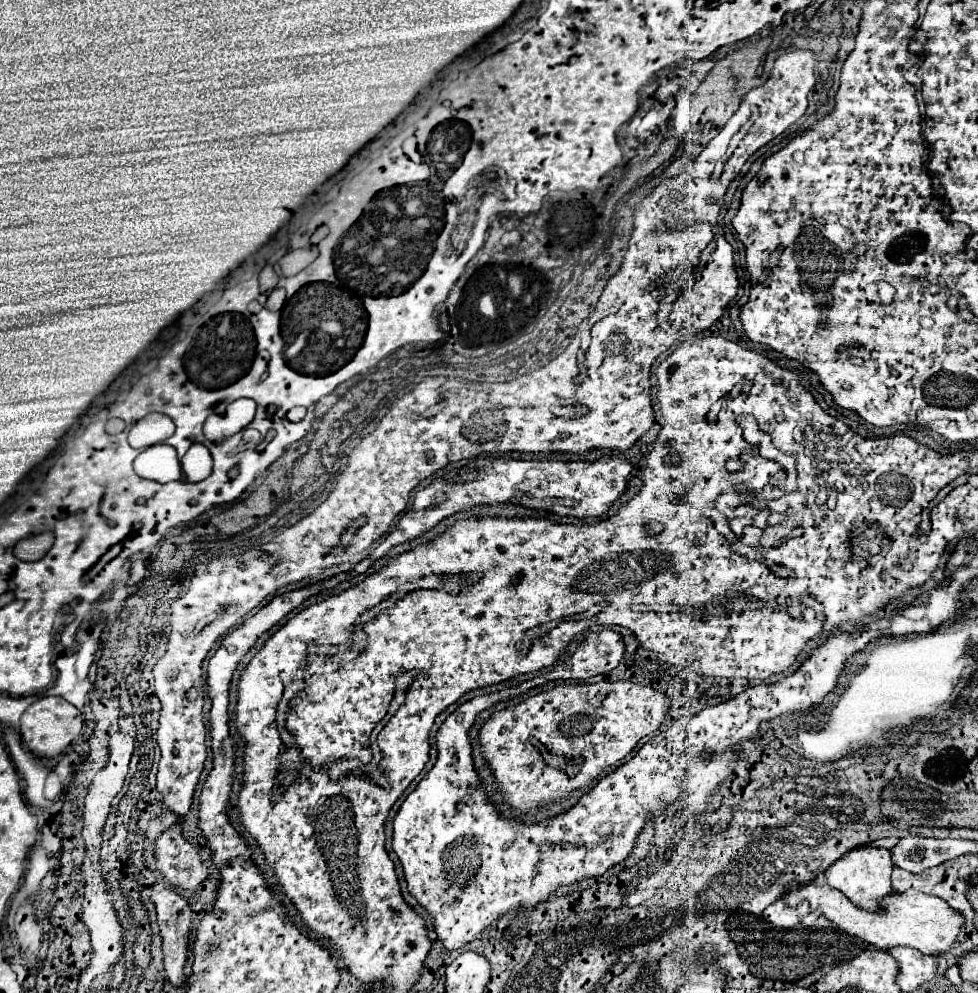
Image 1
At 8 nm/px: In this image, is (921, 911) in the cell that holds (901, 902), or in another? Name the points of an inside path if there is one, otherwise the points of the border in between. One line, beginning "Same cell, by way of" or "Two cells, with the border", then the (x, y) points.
Same cell, by way of (916, 911)

